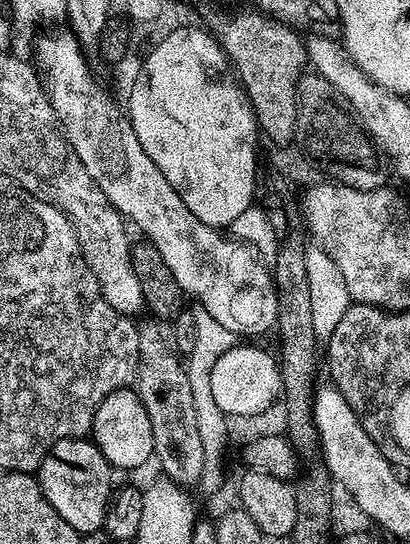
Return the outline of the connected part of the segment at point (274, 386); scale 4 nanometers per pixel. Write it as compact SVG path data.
M235 343L232 350L220 354L216 366L212 366L212 398L216 398L216 406L220 406L227 417L258 416L268 411L277 400L279 403L283 395L279 361L254 344L257 343Z

